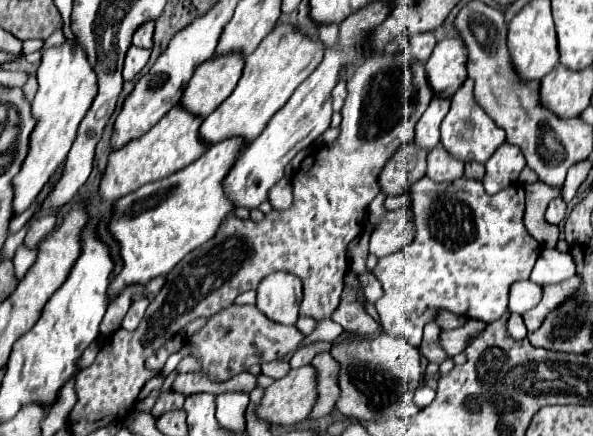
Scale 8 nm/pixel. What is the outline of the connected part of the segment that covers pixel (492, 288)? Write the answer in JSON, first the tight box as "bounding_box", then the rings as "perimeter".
{"bounding_box":[373,176,541,346],"perimeter":[[[423,176],[417,184],[413,184],[413,188],[409,190],[411,198],[413,198],[413,214],[415,214],[415,226],[417,226],[417,234],[415,234],[415,240],[411,246],[405,246],[401,248],[399,252],[395,254],[389,254],[385,258],[379,258],[379,264],[373,268],[373,276],[383,284],[383,298],[375,304],[379,316],[381,316],[381,326],[387,334],[391,336],[401,336],[405,338],[407,342],[411,342],[413,346],[419,346],[421,344],[421,336],[423,336],[423,326],[435,318],[435,312],[445,308],[445,310],[451,310],[455,314],[461,314],[465,318],[475,318],[475,320],[483,320],[483,322],[493,322],[493,320],[499,320],[499,316],[503,316],[507,310],[509,310],[509,288],[513,282],[517,280],[527,280],[531,270],[533,270],[533,264],[535,260],[539,258],[539,252],[541,252],[541,246],[539,242],[527,232],[527,228],[523,226],[523,210],[525,210],[525,192],[523,192],[523,186],[509,186],[493,196],[489,196],[485,190],[483,190],[483,184],[479,180],[469,180],[469,178],[459,178],[451,184],[435,184],[431,182],[427,176]]]}

